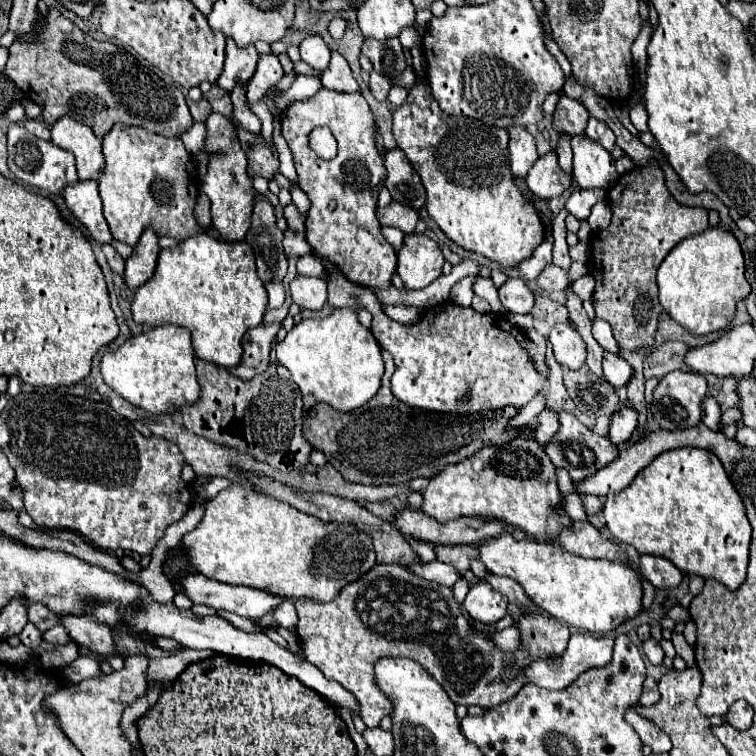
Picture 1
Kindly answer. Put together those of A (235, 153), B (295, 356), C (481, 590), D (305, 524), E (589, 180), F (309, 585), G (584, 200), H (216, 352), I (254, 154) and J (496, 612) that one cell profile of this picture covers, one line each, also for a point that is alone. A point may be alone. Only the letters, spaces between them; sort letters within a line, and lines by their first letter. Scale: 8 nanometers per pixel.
A
B
C J
D F
E
G
H
I

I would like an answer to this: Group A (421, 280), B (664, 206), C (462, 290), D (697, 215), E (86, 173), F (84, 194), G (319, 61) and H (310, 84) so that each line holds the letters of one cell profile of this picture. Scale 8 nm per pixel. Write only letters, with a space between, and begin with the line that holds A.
A
B D
C
E
F
G
H

